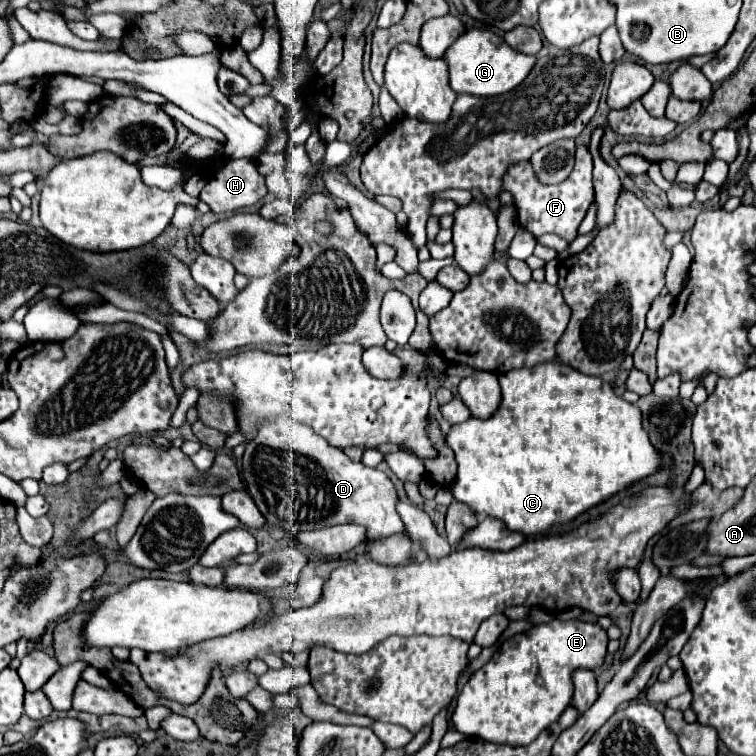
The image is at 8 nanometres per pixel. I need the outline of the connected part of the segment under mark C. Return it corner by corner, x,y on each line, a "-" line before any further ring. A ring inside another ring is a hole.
558,361
542,363
542,365
536,365
536,367
530,367
530,369
514,369
514,371
508,371
504,375
498,375
498,377
500,377
500,387
502,387
500,409
490,419
470,417
464,423
452,425
450,431
444,435
444,441
454,451
456,463
458,463
454,497
458,501
462,501
462,503
468,503
468,507
472,507
472,511
476,511
478,515
488,515
488,517
502,519
506,523
506,527
512,529
512,531
520,531
524,535
536,535
536,533
542,533
542,531
550,529
554,523
564,523
564,521
574,519
578,513
584,513
586,509
598,505
600,501
604,501
610,495
622,491
624,487
632,485
634,481
652,475
660,467
670,467
672,465
672,459
666,457
666,455
660,455
652,447
652,443
648,441
648,433
642,429
642,413
640,413
640,409
636,405
624,401
622,397
618,397
608,381
604,381
600,377
588,377
588,375
576,371
574,367
560,365

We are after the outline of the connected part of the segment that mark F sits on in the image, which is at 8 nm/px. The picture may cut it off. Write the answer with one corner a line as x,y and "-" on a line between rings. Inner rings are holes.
586,145
576,147
576,163
572,173
558,185
544,185
538,181
536,173
530,167
530,161
520,161
512,167
508,167
508,173
504,173
502,189
508,191
514,199
518,223
530,231
534,237
540,237
544,233
556,233
566,241
576,239
578,227
594,201
594,185
592,185
592,155

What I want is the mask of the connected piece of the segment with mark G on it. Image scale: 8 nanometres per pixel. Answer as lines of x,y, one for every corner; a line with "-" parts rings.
470,29
462,33
452,47
446,51
450,69
450,87
456,93
468,93
476,97
494,97
518,87
536,63
536,57
528,57
520,51
510,49
502,37
488,29

